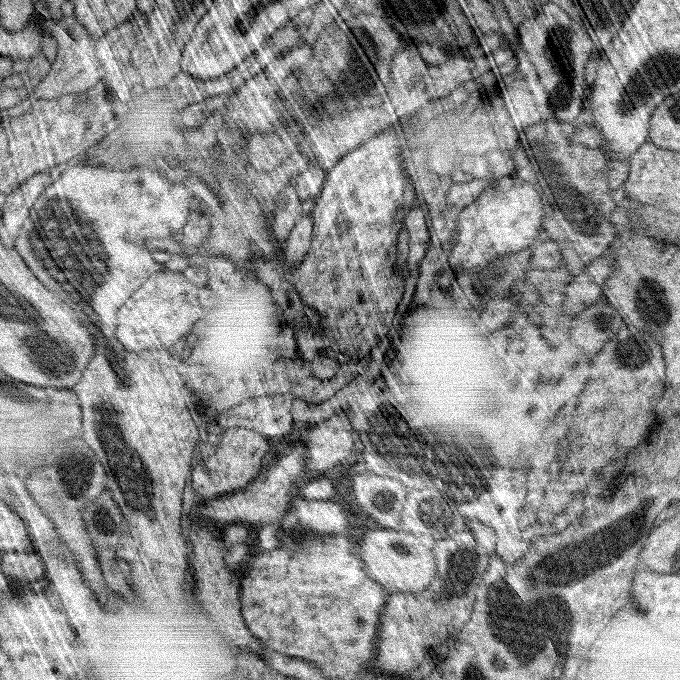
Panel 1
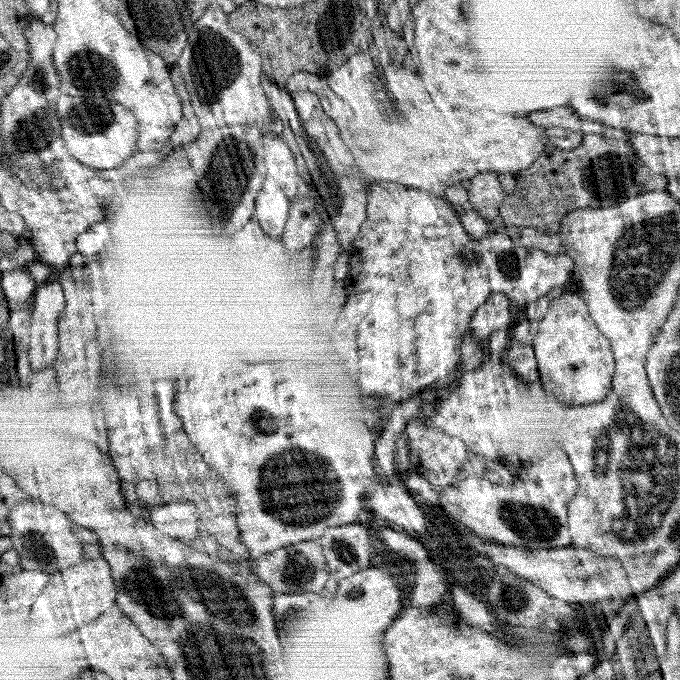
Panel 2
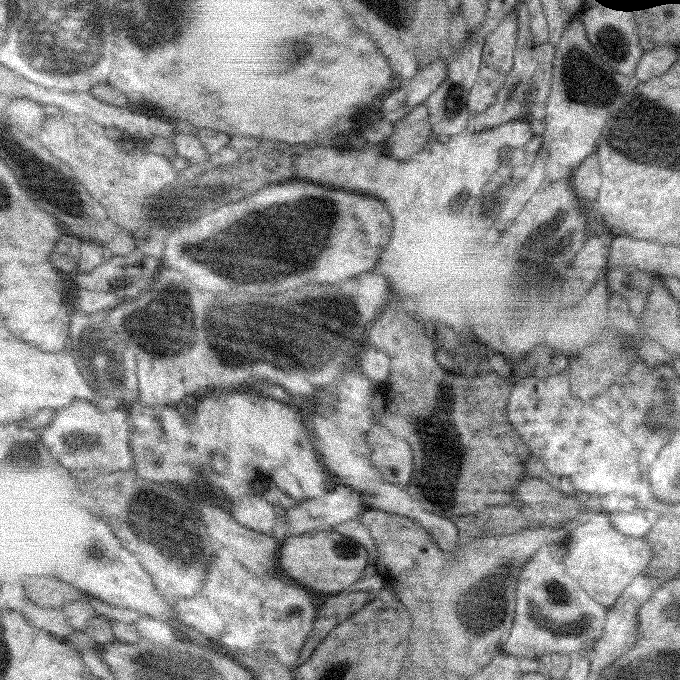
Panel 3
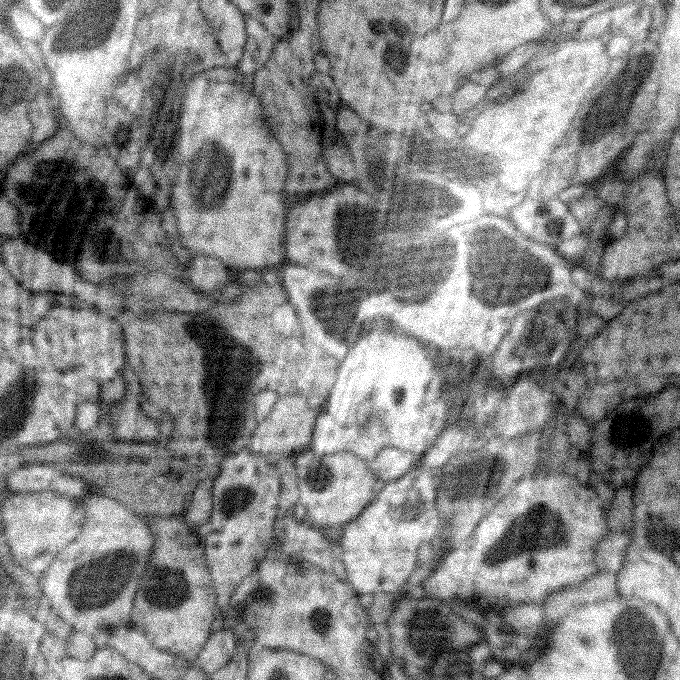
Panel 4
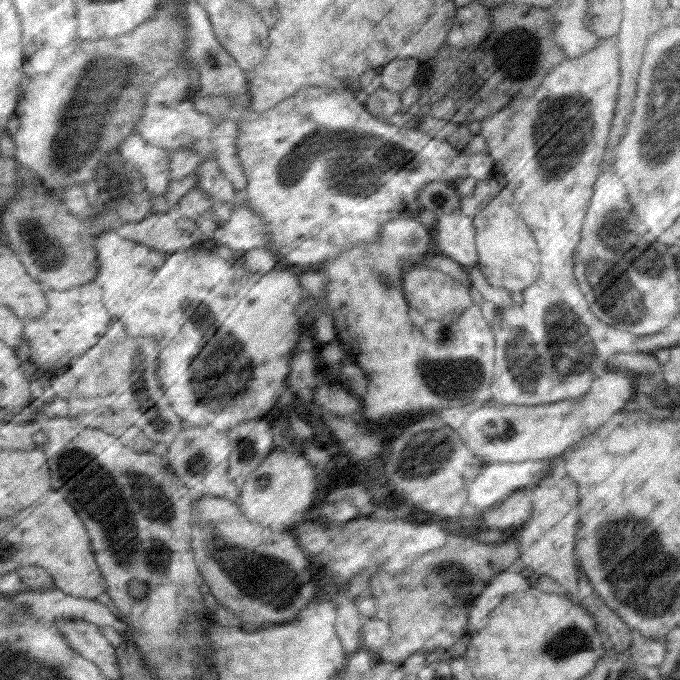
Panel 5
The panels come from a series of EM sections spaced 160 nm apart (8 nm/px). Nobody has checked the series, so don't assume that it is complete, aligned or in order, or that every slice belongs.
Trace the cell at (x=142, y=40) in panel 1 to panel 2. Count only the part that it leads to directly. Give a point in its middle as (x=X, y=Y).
(x=638, y=78)

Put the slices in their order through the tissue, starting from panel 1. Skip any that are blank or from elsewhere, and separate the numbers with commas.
1, 2, 5, 3, 4

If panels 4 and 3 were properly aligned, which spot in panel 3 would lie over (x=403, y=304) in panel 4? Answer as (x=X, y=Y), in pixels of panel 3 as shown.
(x=242, y=359)

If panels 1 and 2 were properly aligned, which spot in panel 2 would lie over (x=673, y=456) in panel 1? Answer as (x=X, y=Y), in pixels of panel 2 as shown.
(x=88, y=494)

